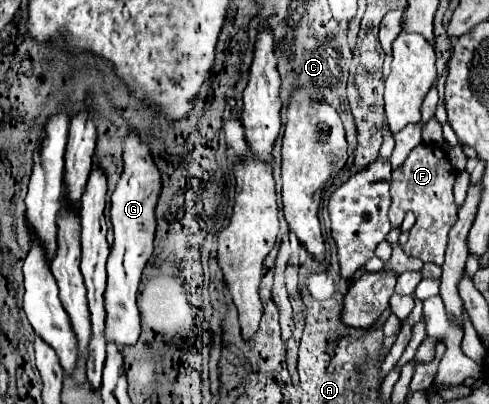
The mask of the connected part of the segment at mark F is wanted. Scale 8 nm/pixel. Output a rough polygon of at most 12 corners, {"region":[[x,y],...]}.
{"region":[[420,144],[392,172],[390,222],[416,215],[408,256],[444,263],[456,169]]}

